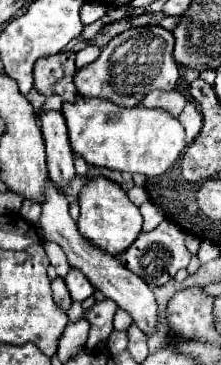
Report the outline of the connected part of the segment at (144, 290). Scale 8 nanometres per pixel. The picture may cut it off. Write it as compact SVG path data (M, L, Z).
M47 179L47 193L43 193L43 213L41 213L41 221L39 221L39 235L45 241L55 241L57 245L61 245L69 259L69 265L79 267L107 299L115 301L121 309L125 309L141 331L145 331L145 333L155 331L157 305L155 305L151 287L141 277L137 277L135 273L125 269L117 257L111 257L109 253L95 249L95 245L87 245L87 241L83 241L83 235L79 233L77 223L69 215L69 199L67 199L65 191L59 189L57 185L53 185L53 181L49 181L49 179Z

